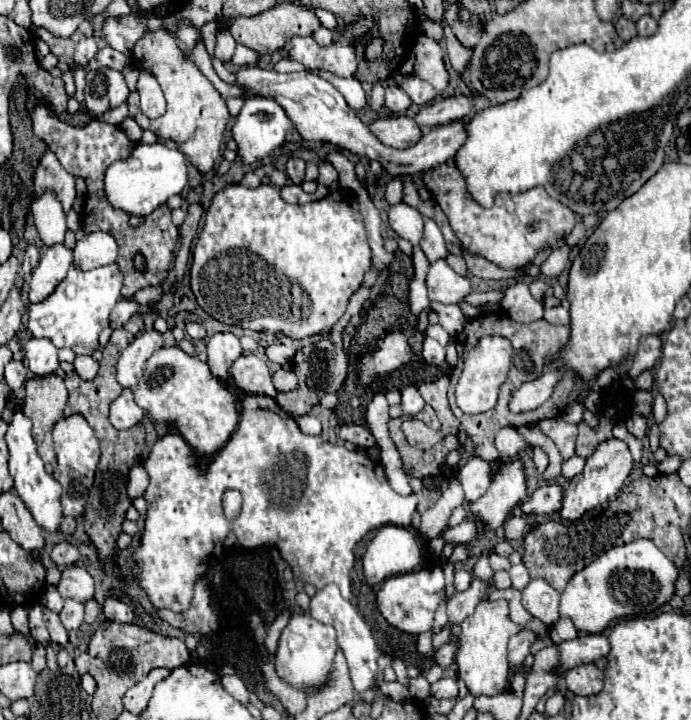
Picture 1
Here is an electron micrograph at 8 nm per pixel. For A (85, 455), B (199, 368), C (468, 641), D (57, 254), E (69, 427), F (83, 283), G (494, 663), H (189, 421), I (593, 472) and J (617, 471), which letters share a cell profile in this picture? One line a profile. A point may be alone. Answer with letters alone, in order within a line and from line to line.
A E
B H
C G
D
F
I J

